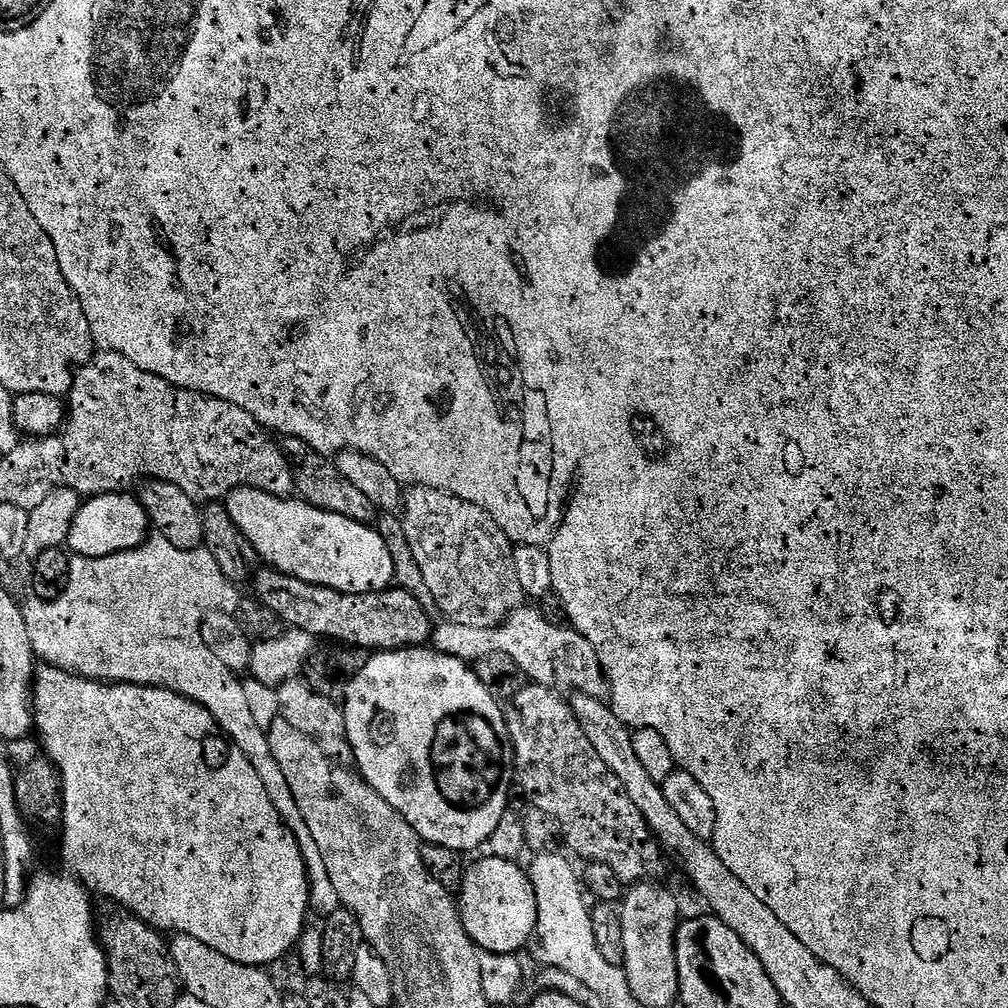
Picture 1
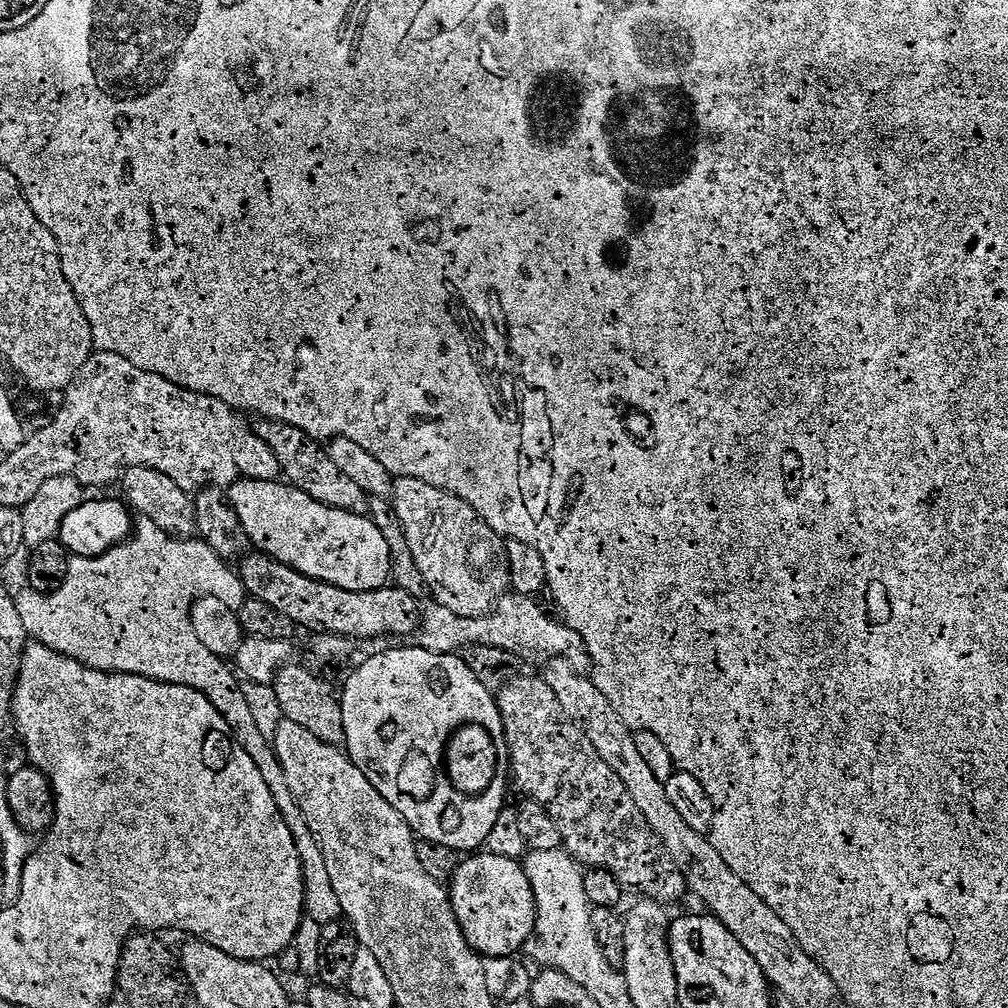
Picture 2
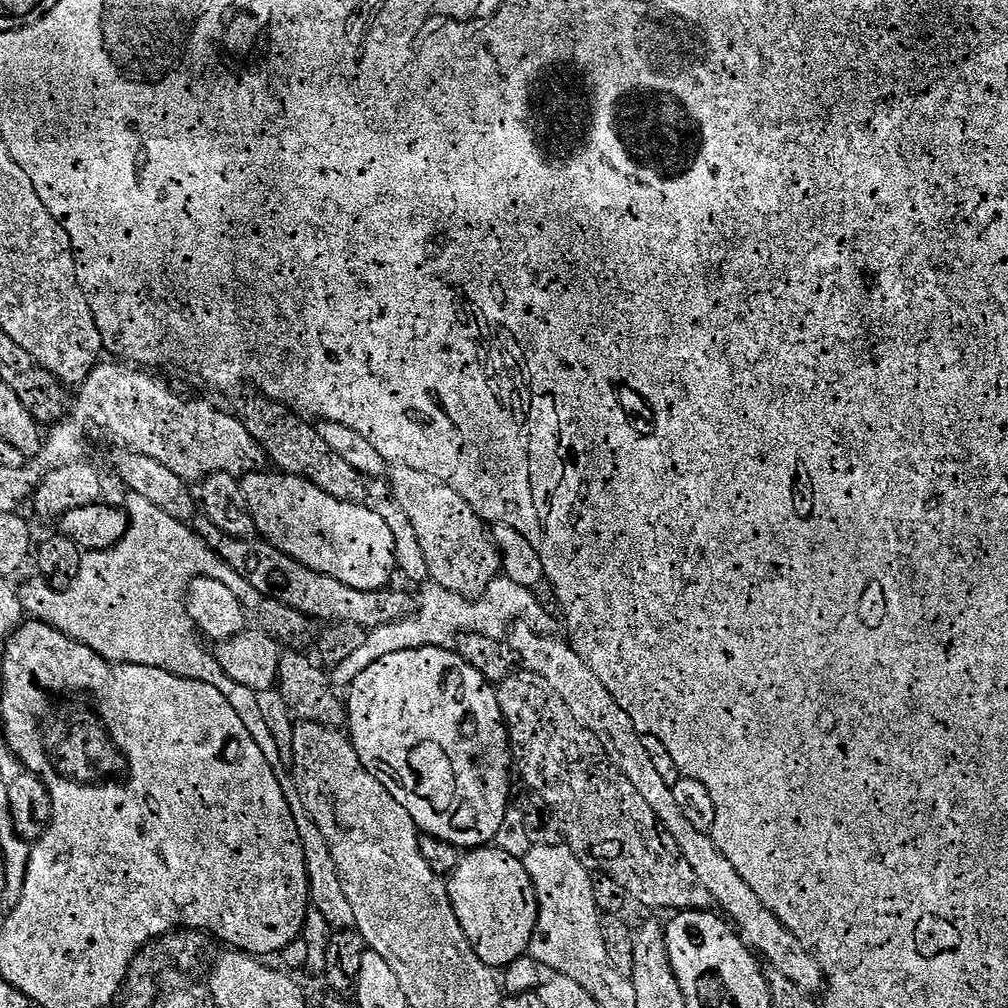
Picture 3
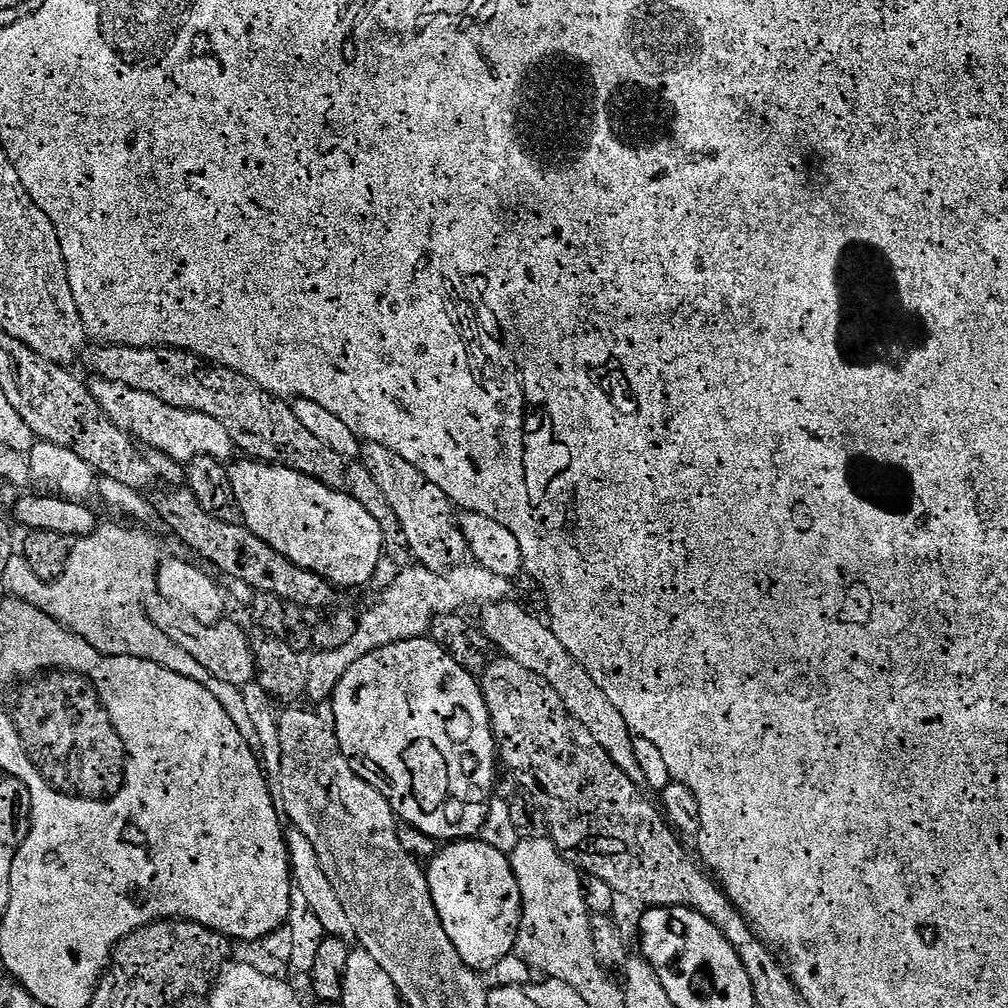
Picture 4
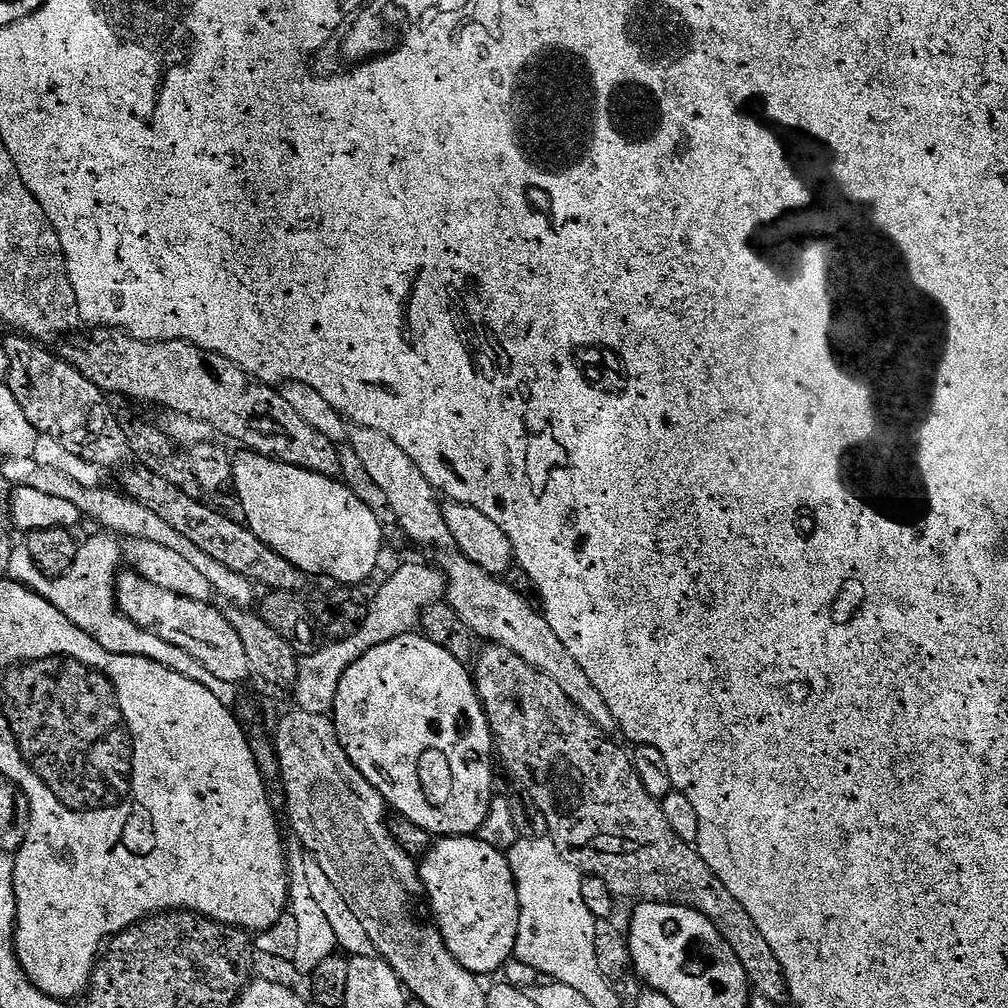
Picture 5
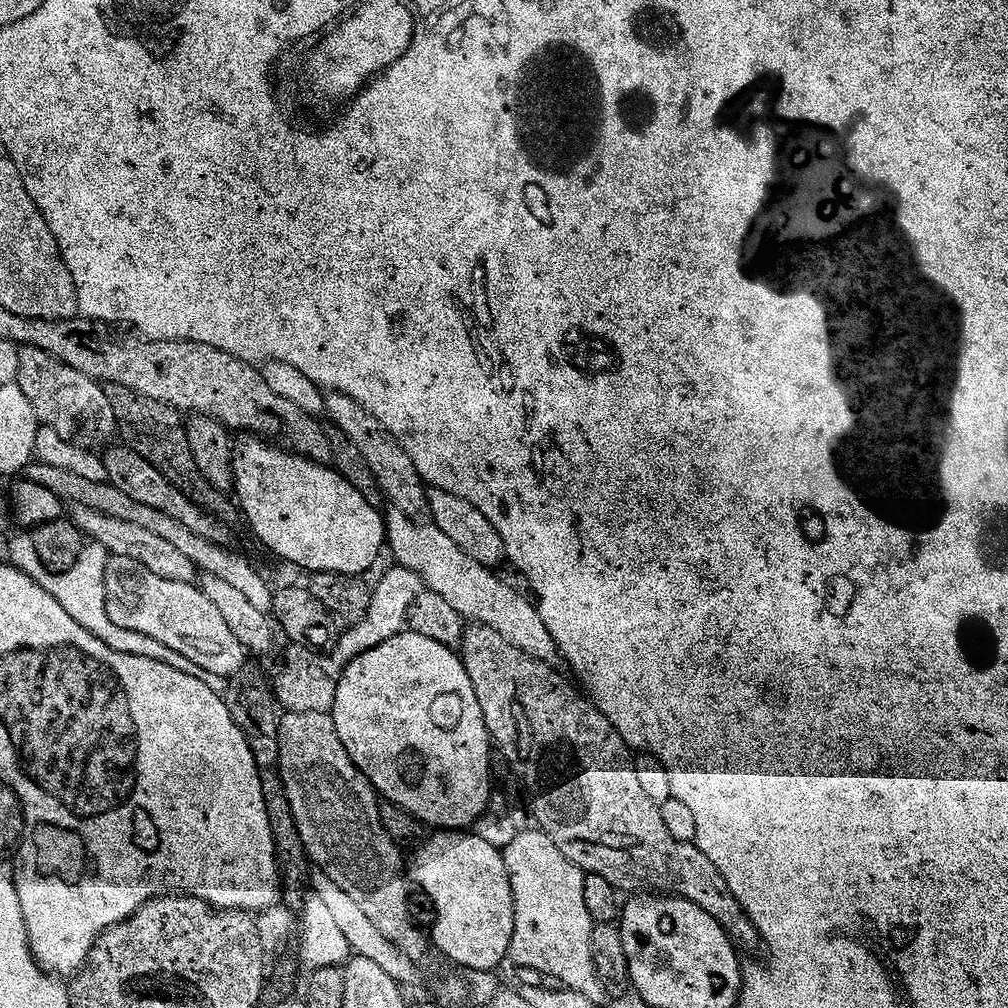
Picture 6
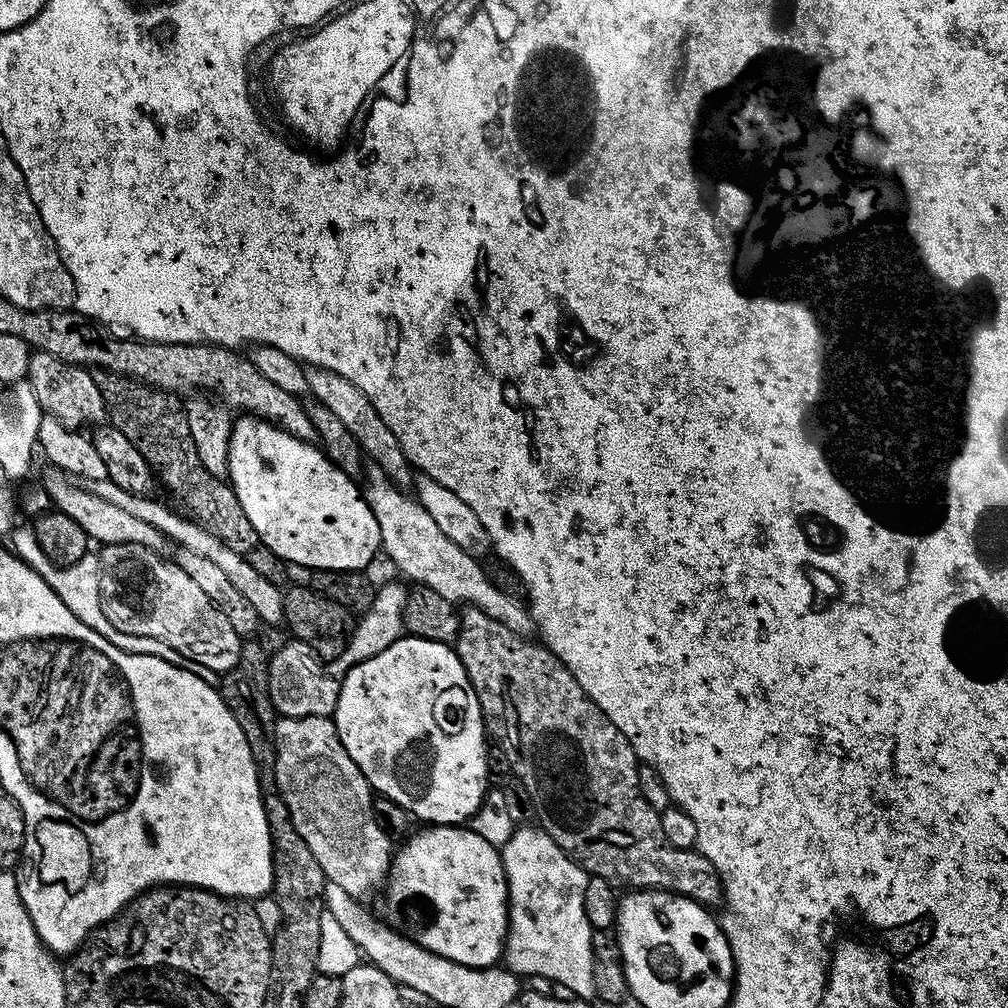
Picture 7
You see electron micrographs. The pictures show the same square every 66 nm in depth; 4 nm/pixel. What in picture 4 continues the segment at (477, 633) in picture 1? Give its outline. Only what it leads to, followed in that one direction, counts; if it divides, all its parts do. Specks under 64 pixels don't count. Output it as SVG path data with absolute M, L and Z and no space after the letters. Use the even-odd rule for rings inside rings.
M409 566L397 571L396 581L381 594L380 601L365 616L361 615L359 617L354 638L350 642L346 642L346 646L342 646L338 650L330 650L329 652L317 651L312 664L310 660L310 663L307 665L307 699L324 700L324 702L331 701L332 696L336 692L338 682L342 682L342 676L346 674L346 670L350 670L350 666L354 666L354 662L358 662L363 656L378 650L382 646L390 646L394 642L402 642L403 640L419 640L427 637L431 633L433 622L440 616L450 616L459 613L461 610L464 610L460 608L466 607L467 604L481 603L480 605L483 605L485 602L498 604L507 601L511 597L508 596L512 592L512 586L514 586L511 579L492 574L490 570L479 566L468 567L461 566L455 569L454 576L456 576L456 580L451 580L451 575L435 572L423 566Z

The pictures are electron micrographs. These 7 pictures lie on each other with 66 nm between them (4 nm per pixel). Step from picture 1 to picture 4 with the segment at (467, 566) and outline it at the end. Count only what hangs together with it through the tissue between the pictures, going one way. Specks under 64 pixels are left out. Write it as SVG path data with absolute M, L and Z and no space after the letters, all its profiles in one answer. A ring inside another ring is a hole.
M365 443L362 448L362 463L370 470L370 474L374 474L382 494L386 494L386 499L398 514L417 565L447 573L461 567L469 559L457 509L446 493L438 490L438 486L426 478L426 474L410 466L402 454L394 454L394 450L381 444Z

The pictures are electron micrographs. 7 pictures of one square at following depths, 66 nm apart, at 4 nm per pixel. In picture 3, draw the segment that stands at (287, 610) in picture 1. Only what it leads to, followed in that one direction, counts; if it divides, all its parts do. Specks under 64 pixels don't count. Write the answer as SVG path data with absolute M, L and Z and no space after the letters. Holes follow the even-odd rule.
M200 518L196 522L194 530L208 543L208 548L217 552L230 570L242 574L242 578L246 578L246 582L250 582L250 586L254 586L261 597L282 602L306 614L314 622L323 622L325 625L353 624L371 630L394 620L402 620L410 611L410 596L408 600L404 592L383 588L354 590L354 586L346 586L346 582L338 582L338 578L330 578L302 566L302 562L290 558L263 538L228 536L209 520Z

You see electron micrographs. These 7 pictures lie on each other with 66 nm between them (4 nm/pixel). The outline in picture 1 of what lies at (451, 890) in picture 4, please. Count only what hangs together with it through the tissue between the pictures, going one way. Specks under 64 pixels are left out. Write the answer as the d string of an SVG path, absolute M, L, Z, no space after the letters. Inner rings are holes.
M489 855L469 867L458 889L458 907L464 929L485 953L510 955L519 953L536 936L539 920L536 909L536 891L531 875L519 867L517 861L506 861Z

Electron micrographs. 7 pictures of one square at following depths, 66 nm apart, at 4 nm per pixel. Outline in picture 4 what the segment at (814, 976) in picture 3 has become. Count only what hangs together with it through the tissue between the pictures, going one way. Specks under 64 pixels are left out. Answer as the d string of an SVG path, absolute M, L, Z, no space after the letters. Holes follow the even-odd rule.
M512 603L488 604L483 609L485 612L482 627L489 640L499 651L500 648L504 651L501 653L507 659L518 662L518 666L526 666L526 670L534 670L534 674L550 682L550 686L554 686L554 690L562 698L566 710L570 710L570 714L574 714L574 718L578 718L578 722L582 722L582 726L586 726L586 730L590 730L590 734L598 738L598 746L602 746L602 750L610 754L614 763L634 783L643 785L645 781L642 768L638 764L638 758L635 757L634 737L626 726L626 718L618 714L614 702L610 702L610 698L602 694L598 682L594 682L594 678L586 674L586 670L570 654L570 650L566 650L566 646L558 642L552 627L545 621L543 624L534 613L527 612L522 605Z

